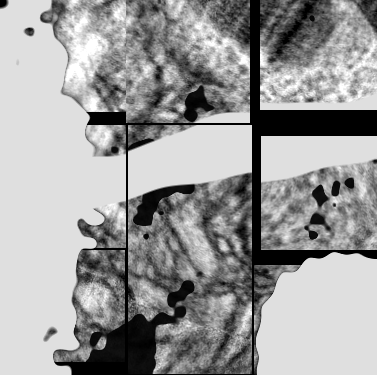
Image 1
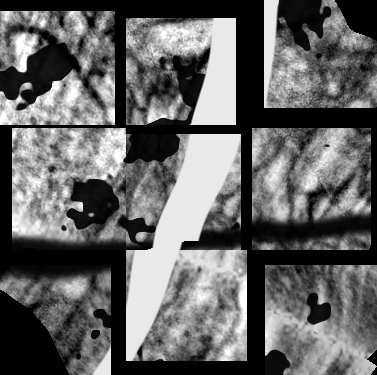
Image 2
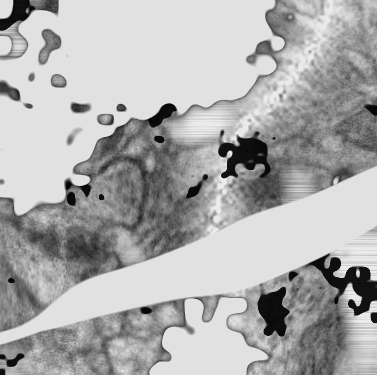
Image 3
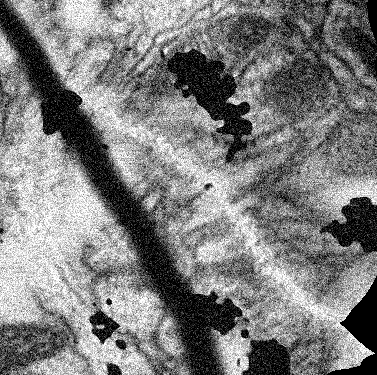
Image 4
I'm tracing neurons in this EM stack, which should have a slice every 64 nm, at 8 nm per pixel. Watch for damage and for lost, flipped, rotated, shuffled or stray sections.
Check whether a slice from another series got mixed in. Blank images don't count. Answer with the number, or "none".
none

